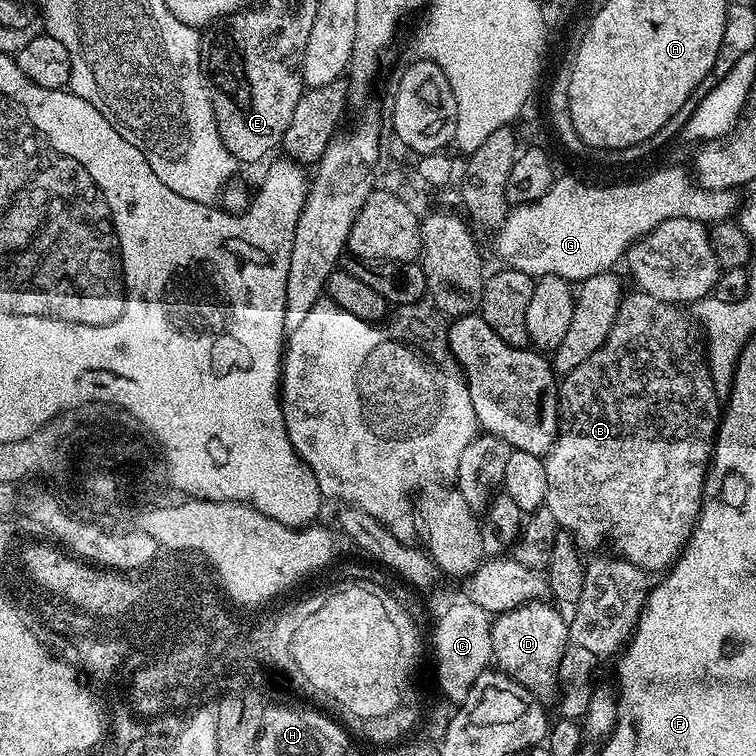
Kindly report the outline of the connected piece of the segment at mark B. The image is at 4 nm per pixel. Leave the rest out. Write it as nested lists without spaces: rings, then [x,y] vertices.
[[[632,290],[629,296],[627,293],[621,299],[614,318],[614,326],[610,330],[606,342],[602,342],[602,346],[598,346],[598,350],[594,350],[594,354],[590,354],[590,358],[586,358],[586,362],[582,362],[582,366],[567,373],[559,381],[556,437],[550,446],[548,455],[544,457],[546,466],[544,506],[554,514],[559,527],[570,533],[584,550],[596,548],[604,539],[608,539],[612,543],[611,551],[617,557],[630,561],[634,566],[643,568],[649,574],[663,573],[675,561],[685,542],[688,541],[692,528],[696,525],[696,519],[700,516],[700,506],[704,502],[704,479],[708,473],[708,463],[712,460],[712,447],[716,445],[716,430],[722,419],[722,400],[708,369],[705,353],[701,351],[701,337],[698,335],[693,321],[689,317],[688,321],[680,312],[683,311],[677,305],[668,304],[664,300],[654,298],[639,290]]]

